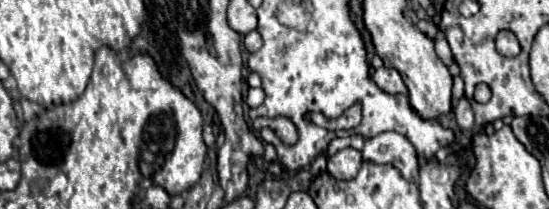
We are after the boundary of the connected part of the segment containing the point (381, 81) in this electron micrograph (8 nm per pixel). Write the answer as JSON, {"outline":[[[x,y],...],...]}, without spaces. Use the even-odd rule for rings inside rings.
{"outline":[[[380,67],[372,73],[372,81],[386,93],[400,93],[400,95],[408,95],[408,89],[400,77],[400,73],[396,69],[388,69],[388,67]]]}

